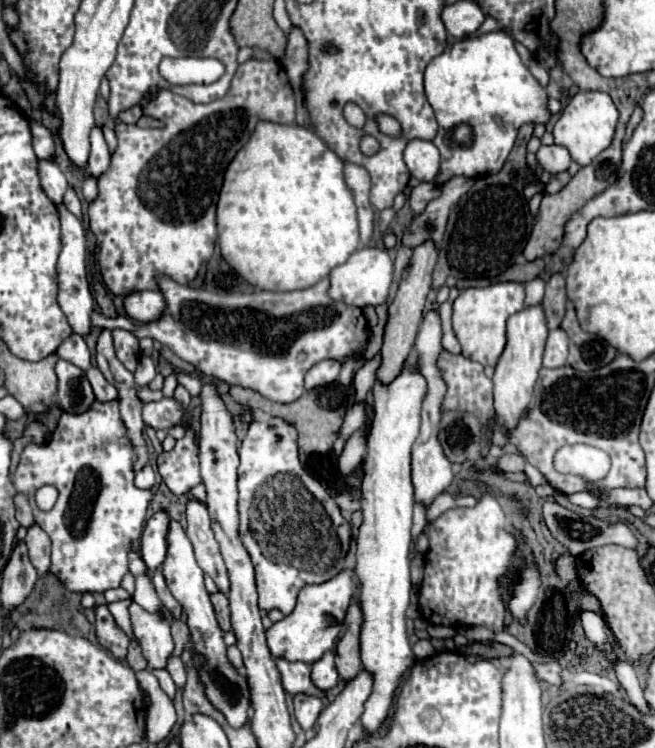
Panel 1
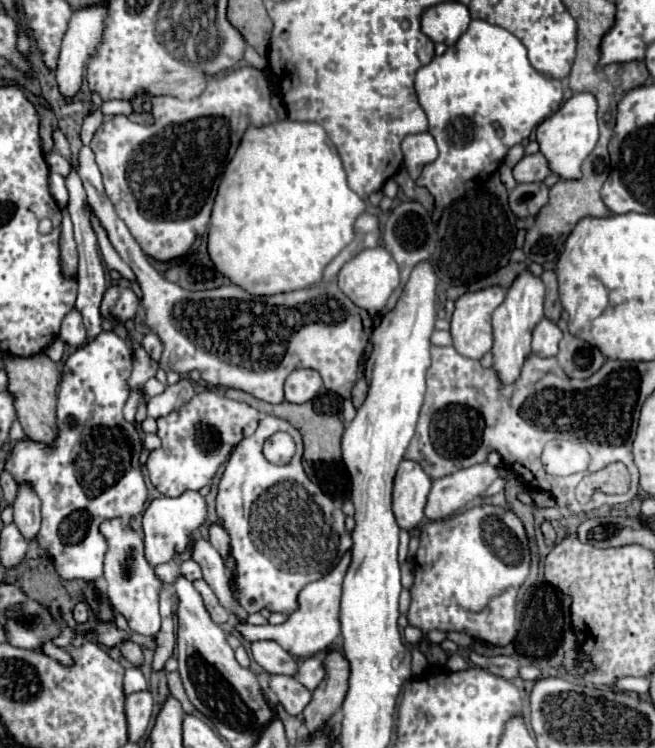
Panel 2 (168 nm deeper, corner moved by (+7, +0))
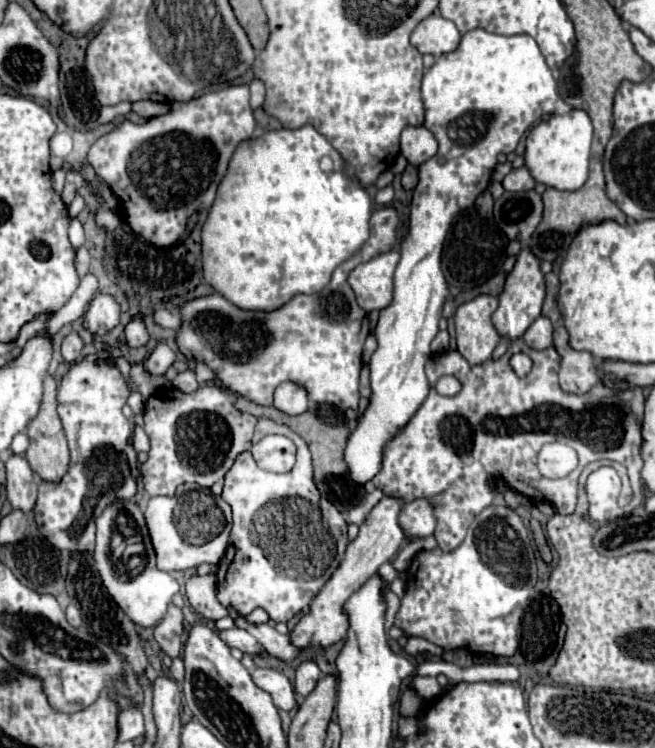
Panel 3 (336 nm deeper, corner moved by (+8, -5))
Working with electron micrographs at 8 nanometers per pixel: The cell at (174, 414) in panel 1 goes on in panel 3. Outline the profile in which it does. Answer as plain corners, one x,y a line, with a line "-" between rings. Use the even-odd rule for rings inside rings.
184,371
184,373
180,373
172,383
178,385
178,389
184,391
184,393
192,393
192,391
198,389
198,381
196,381
196,373
194,373
194,371

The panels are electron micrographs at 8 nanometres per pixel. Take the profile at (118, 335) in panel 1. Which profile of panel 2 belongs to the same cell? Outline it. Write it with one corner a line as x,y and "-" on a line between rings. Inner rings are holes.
101,332
95,340
77,348
63,366
63,378
57,402
59,432
51,444
35,444
19,440
5,462
5,470
17,484
27,484
41,500
41,530
37,542
47,550
51,564
63,580
93,582
103,576
103,558
107,554
107,538
99,532
101,522
111,518
135,518
145,510
147,486
139,468
143,450
141,436
133,424
123,418
123,404
129,398
127,378
131,374
133,352
115,332

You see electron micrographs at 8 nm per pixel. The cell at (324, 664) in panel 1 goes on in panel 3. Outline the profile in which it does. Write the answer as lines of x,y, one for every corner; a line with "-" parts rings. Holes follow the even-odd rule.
304,661
298,665
296,669
296,677
294,677
294,691
302,697
306,697
308,693
314,691
316,683
320,679
320,669
314,661

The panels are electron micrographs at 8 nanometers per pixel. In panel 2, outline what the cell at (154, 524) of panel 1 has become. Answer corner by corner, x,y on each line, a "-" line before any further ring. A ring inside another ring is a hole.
185,492
177,498
161,496
149,504
143,514
143,534
145,534
145,558
151,566
169,562
175,554
183,552
191,542
191,532
197,530
199,524
205,520
205,500
199,492

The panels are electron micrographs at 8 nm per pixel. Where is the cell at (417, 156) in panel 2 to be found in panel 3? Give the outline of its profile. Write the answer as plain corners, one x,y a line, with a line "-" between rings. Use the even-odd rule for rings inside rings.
406,127
402,131
400,151
412,165
422,165
426,159
434,157
438,151
438,141
434,135
424,127

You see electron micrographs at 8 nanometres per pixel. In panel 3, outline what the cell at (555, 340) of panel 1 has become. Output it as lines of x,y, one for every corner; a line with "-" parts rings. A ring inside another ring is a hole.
538,317
524,333
524,341
532,349
548,349
552,347
552,323
548,317

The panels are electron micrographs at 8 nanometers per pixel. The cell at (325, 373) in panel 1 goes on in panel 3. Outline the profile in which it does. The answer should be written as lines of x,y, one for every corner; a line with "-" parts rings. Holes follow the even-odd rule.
286,381
278,385
274,391
274,407
288,415
300,415
308,409
308,395
304,387

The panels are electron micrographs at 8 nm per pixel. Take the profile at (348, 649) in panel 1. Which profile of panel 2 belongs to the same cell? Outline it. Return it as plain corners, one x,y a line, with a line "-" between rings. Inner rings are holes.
329,650
325,656
325,680
313,692
311,702
303,710
309,732
315,732
327,724
327,720
341,708
349,684
349,662
339,650

